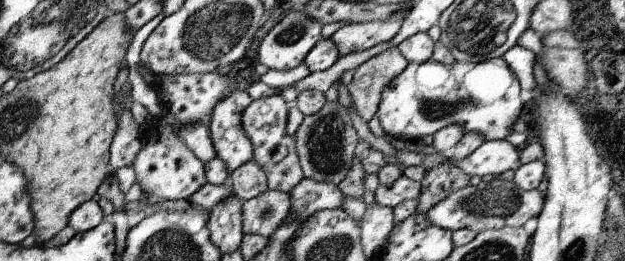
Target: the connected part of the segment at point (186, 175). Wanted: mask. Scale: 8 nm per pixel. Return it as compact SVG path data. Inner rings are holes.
M250 72L242 73L235 78L216 73L186 73L173 75L165 78L157 78L156 89L168 92L168 96L160 98L162 113L153 116L151 120L144 123L140 130L140 140L143 144L141 151L136 155L133 162L135 170L136 185L142 191L149 194L153 202L165 200L189 200L194 193L202 188L207 182L205 166L198 157L186 147L184 142L176 137L176 128L201 122L208 124L213 108L218 101L228 96L236 89L247 90L256 79Z

